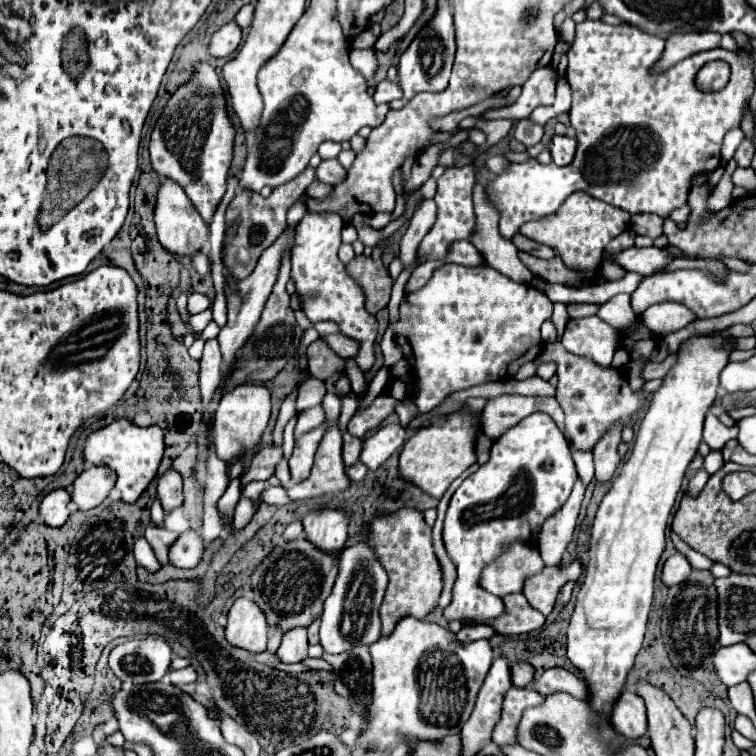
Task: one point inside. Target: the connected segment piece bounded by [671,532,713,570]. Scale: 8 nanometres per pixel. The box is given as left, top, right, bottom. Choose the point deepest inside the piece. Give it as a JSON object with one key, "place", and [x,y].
{"place":[698,561]}

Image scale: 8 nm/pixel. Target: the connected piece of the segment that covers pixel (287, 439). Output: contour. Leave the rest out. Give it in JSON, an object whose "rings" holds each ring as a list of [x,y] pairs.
{"rings":[[[297,414],[287,422],[287,426],[283,430],[283,454],[285,454],[285,458],[291,458],[291,452],[293,452],[293,428],[295,428],[295,422],[297,422]]]}

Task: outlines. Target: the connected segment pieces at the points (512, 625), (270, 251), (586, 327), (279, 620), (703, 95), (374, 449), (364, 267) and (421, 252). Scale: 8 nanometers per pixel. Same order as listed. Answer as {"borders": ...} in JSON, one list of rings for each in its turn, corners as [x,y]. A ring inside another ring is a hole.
{"borders":[[[[523,594],[503,596],[503,604],[505,604],[503,616],[481,622],[481,624],[489,624],[491,628],[495,628],[495,634],[519,636],[519,634],[539,630],[545,624],[545,616],[537,612],[535,608],[531,608]]],[[[285,230],[279,240],[269,246],[261,258],[259,258],[259,264],[257,268],[253,270],[253,274],[245,280],[237,280],[235,282],[235,288],[229,286],[229,282],[225,282],[225,296],[227,296],[227,308],[229,308],[229,322],[225,328],[221,328],[217,340],[219,340],[219,346],[221,346],[221,354],[223,354],[223,378],[227,376],[227,370],[231,368],[231,364],[235,362],[235,354],[237,350],[243,346],[243,342],[251,336],[255,324],[259,322],[259,316],[263,312],[263,306],[271,294],[271,288],[273,284],[277,282],[277,272],[279,272],[279,262],[281,262],[281,254],[285,248],[291,248],[295,242],[295,230]]],[[[599,316],[571,318],[561,343],[566,350],[585,356],[603,368],[611,366],[617,336],[615,328],[605,324]]],[[[297,538],[291,542],[277,544],[265,556],[265,560],[251,572],[251,588],[253,588],[253,602],[263,610],[269,626],[277,626],[281,628],[281,632],[289,632],[291,628],[299,628],[299,626],[307,628],[311,626],[311,620],[317,620],[321,616],[323,602],[331,594],[335,576],[339,574],[339,552],[343,552],[343,548],[333,554],[325,554],[319,548],[315,548],[309,540]]],[[[585,20],[577,24],[575,44],[567,52],[569,68],[567,80],[573,92],[573,104],[569,110],[571,126],[575,128],[577,154],[569,166],[539,164],[529,158],[521,164],[509,164],[505,172],[489,182],[489,202],[499,212],[499,232],[503,238],[513,238],[519,226],[529,220],[539,220],[553,214],[569,194],[583,190],[589,196],[603,200],[629,214],[657,214],[665,218],[671,210],[683,206],[689,194],[689,180],[697,174],[709,174],[721,164],[721,142],[727,130],[741,124],[743,108],[753,94],[753,58],[749,52],[729,52],[715,48],[709,52],[693,54],[671,68],[653,74],[655,62],[663,54],[663,40],[647,34],[635,26],[609,26],[603,20]],[[723,60],[731,68],[729,82],[719,92],[703,92],[695,84],[697,70],[705,62]]],[[[385,424],[375,434],[363,440],[361,450],[361,462],[367,464],[369,470],[377,470],[393,452],[397,452],[405,442],[405,430],[403,424]]],[[[355,256],[347,264],[347,272],[361,284],[365,290],[365,308],[371,314],[377,314],[381,308],[387,308],[393,278],[389,276],[389,270],[383,266],[381,260],[375,260],[371,256]]],[[[463,166],[463,168],[447,168],[447,172],[437,180],[437,222],[429,230],[429,234],[423,238],[423,242],[417,248],[417,256],[421,260],[441,260],[447,254],[447,246],[455,240],[469,240],[471,232],[475,228],[475,214],[473,214],[473,202],[471,202],[471,188],[475,182],[475,166]]]]}

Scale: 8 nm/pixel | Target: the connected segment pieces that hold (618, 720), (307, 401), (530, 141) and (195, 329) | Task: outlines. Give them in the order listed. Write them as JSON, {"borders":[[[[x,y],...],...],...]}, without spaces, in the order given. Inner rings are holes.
{"borders":[[[[625,690],[613,710],[613,728],[627,740],[637,740],[647,734],[647,716],[643,700]]],[[[309,378],[305,380],[305,384],[301,384],[297,400],[295,400],[295,408],[311,408],[321,404],[323,396],[325,396],[325,384],[317,378]]],[[[523,118],[523,120],[517,122],[513,136],[515,136],[519,142],[523,142],[525,146],[533,146],[533,144],[541,142],[541,138],[543,138],[543,126],[531,122],[529,118]]],[[[207,308],[205,312],[199,312],[199,314],[191,316],[191,320],[189,320],[189,332],[191,334],[201,334],[209,322],[211,322],[211,310]]]]}

